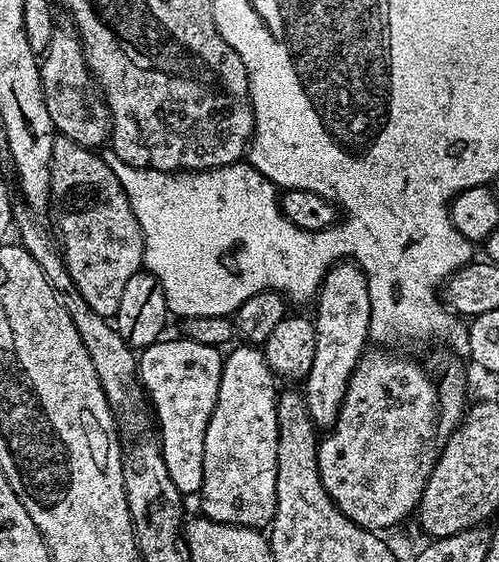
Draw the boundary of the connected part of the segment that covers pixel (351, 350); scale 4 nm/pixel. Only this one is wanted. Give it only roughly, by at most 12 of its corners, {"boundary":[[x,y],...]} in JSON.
{"boundary":[[339,261],[318,288],[302,399],[333,427],[368,347],[368,281]]}

